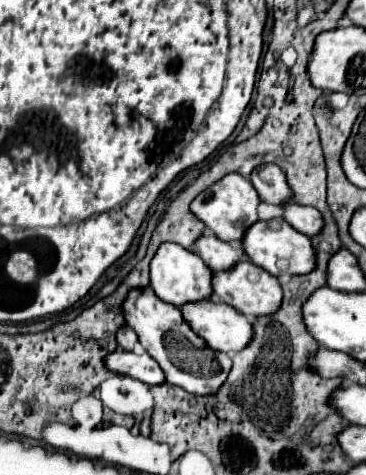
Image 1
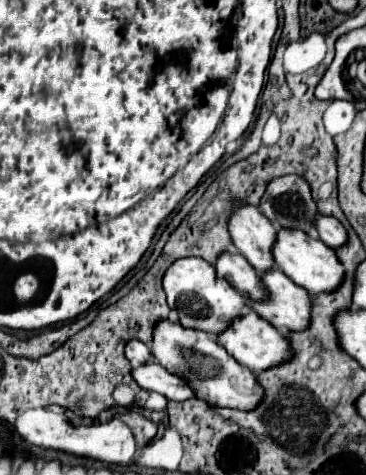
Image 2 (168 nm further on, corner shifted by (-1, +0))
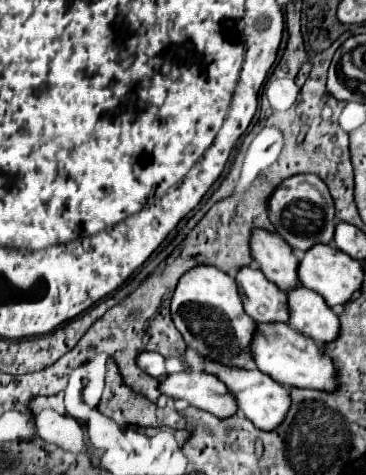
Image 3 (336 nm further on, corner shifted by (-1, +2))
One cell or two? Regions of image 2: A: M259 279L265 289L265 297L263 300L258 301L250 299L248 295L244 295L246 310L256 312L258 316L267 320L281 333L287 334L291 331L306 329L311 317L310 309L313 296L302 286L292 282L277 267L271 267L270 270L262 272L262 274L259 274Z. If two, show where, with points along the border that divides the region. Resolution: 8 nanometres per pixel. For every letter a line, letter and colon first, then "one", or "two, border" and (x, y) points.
A: one

